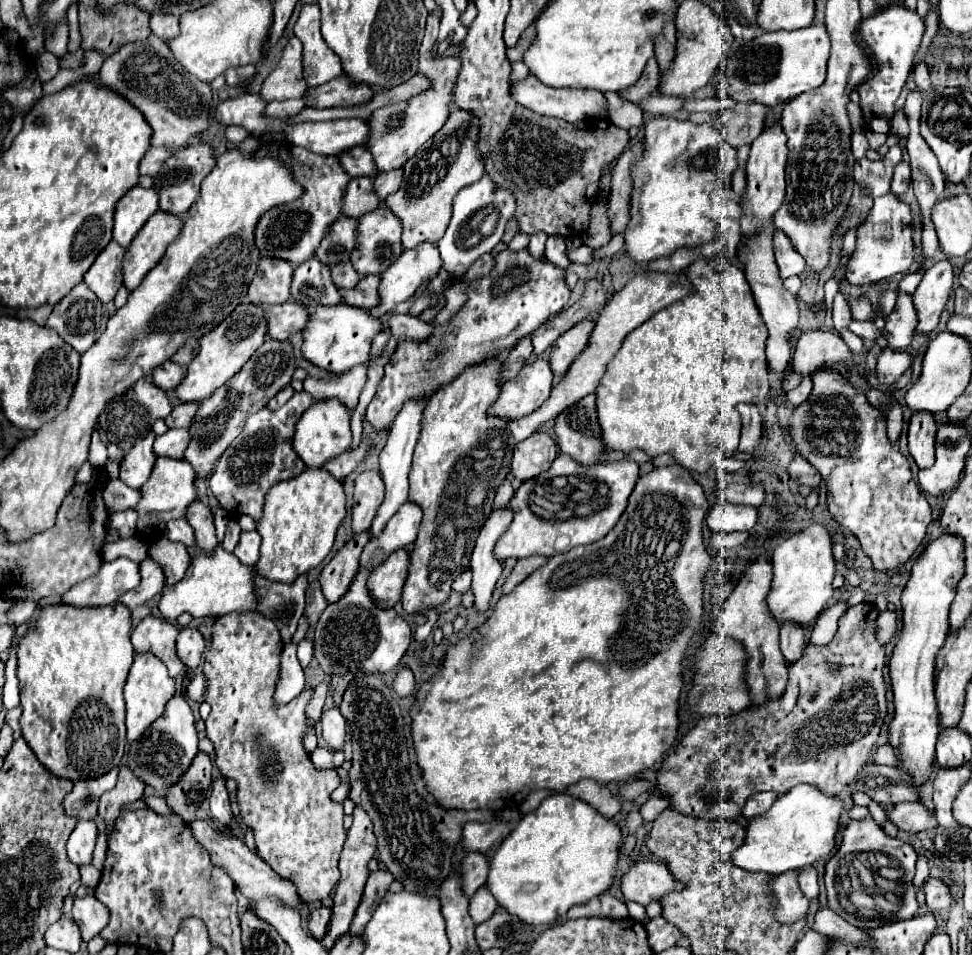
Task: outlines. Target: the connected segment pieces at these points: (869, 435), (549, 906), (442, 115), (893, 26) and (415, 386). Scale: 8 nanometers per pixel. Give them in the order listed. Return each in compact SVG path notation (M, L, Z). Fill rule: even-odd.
M818 369L812 383L812 395L792 413L792 443L824 477L830 513L858 537L874 569L898 569L914 555L926 535L932 521L930 503L910 471L908 459L888 439L880 411L870 407L866 397L834 369Z
M568 793L550 795L534 813L526 813L512 833L500 843L490 859L490 875L486 885L498 905L508 909L508 913L528 925L550 925L558 917L564 917L572 907L588 903L592 897L606 893L614 885L620 867L620 845L622 831L612 819L600 815L592 805Z
M440 5L428 13L424 39L420 45L420 59L418 59L418 73L426 75L426 79L430 81L430 89L412 97L410 101L400 101L400 103L392 103L392 105L384 105L384 107L376 109L368 121L372 133L370 133L366 147L374 155L374 163L376 163L378 171L400 169L446 123L446 119L450 115L452 91L456 85L456 77L460 73L460 61L458 61L458 55L450 55L444 59L432 59L432 55L430 55L430 47L434 45L434 41L438 37L440 17L442 17Z
M896 3L888 9L884 9L882 13L862 19L860 23L860 39L866 45L866 49L870 51L870 57L876 63L874 75L862 83L858 87L858 95L860 95L860 107L864 113L864 123L868 131L876 131L876 133L890 133L890 123L894 117L894 103L900 97L906 79L912 71L914 65L914 57L920 49L922 37L924 37L926 25L924 19L916 13L906 9L902 3Z
M506 249L498 253L494 271L468 287L466 305L448 321L448 325L436 329L424 343L406 339L400 341L398 349L384 367L384 377L366 409L366 419L376 429L386 429L392 425L396 413L408 397L434 393L444 383L452 381L462 369L476 365L486 357L498 357L510 351L522 337L530 335L562 311L570 299L570 287L566 285L564 275L566 269L556 267L546 257L534 257L528 249Z

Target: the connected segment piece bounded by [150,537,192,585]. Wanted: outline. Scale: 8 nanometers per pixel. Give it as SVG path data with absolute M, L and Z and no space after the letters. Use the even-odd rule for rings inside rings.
M166 537L158 539L152 547L150 547L150 555L162 563L164 573L166 573L166 585L176 585L184 573L186 567L190 567L190 555L186 551L186 547L182 543L174 543L168 541Z

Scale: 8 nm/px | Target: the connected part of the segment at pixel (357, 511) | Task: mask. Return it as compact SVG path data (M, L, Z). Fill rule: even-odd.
M362 471L356 477L354 505L352 505L352 531L360 533L370 529L370 523L384 501L384 481L378 471Z

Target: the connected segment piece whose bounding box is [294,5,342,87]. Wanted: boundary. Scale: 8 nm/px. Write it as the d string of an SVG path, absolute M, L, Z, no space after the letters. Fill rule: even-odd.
M304 5L294 25L294 35L304 45L304 79L310 87L342 75L340 57L326 45L320 33L318 5Z

